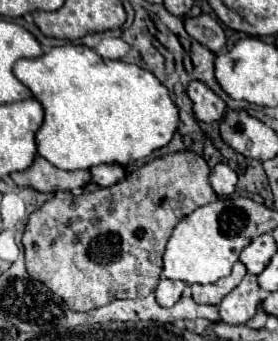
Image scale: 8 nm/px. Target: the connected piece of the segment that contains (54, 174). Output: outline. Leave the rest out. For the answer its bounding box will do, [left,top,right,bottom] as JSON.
[23,155,89,193]

